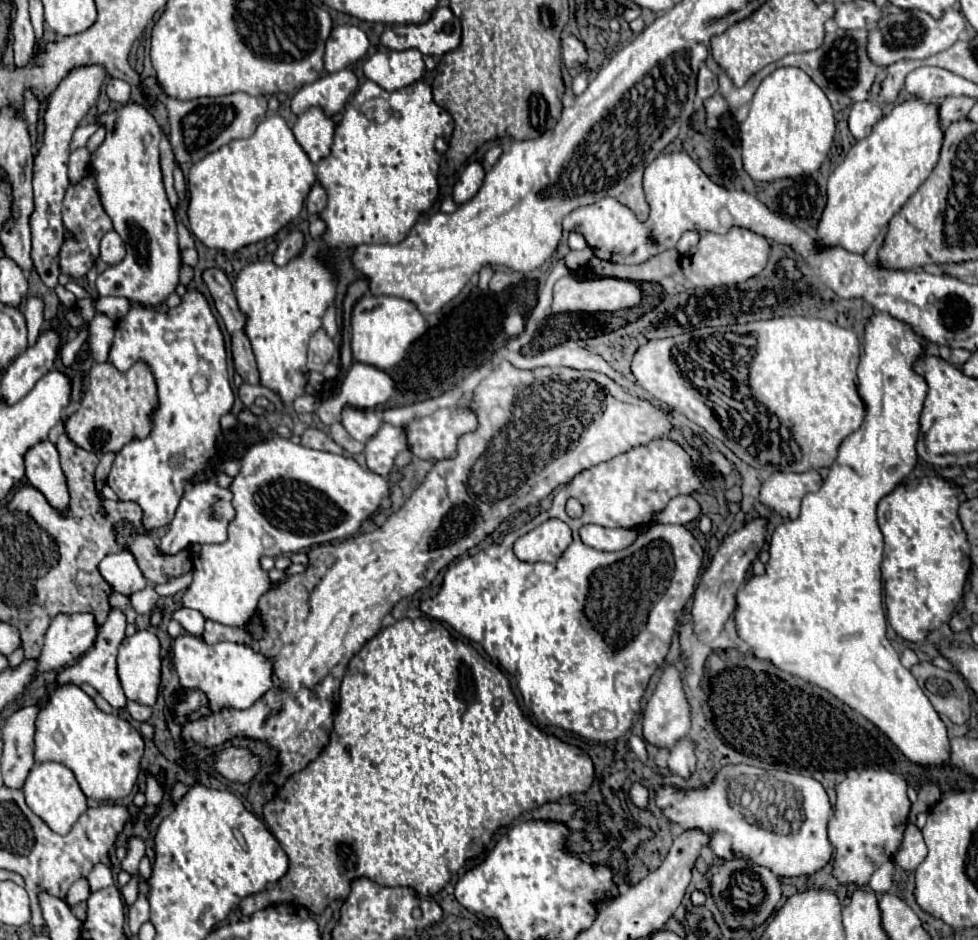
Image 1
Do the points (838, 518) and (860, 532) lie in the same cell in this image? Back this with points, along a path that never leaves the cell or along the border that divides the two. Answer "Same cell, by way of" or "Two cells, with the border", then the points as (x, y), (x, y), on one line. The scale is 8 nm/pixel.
Same cell, by way of (847, 526)

